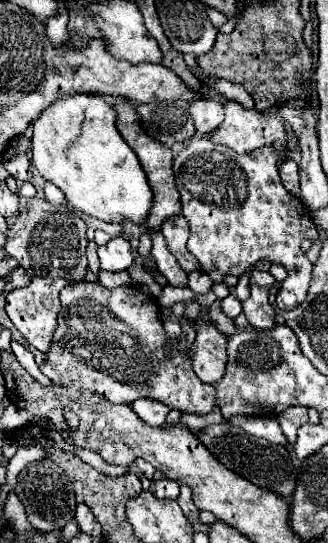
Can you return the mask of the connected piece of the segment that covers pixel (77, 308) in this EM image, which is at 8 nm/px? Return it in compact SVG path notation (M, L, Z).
M84 280L80 284L72 284L64 288L60 292L60 300L62 300L62 310L60 310L58 330L52 348L48 350L48 354L46 352L42 354L30 346L42 374L48 376L54 384L72 390L88 390L100 394L112 404L132 404L138 398L152 398L166 404L172 410L180 410L188 414L210 414L218 406L216 388L196 378L196 372L192 368L192 358L178 350L178 340L172 342L170 346L172 356L166 356L164 346L168 334L164 332L160 320L158 300L148 296L140 286L120 286L108 290L100 284L92 284Z

